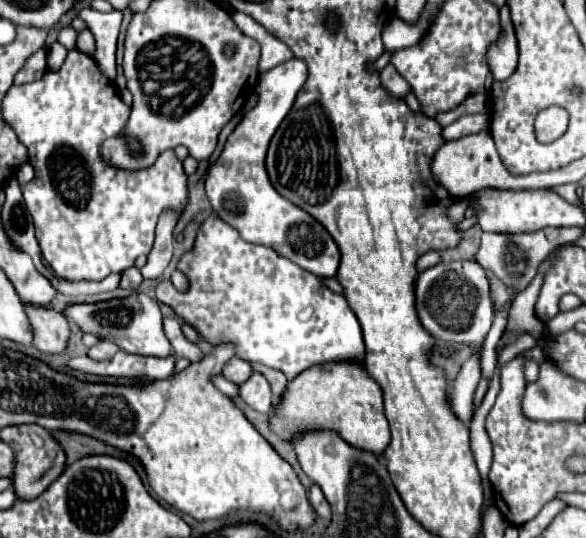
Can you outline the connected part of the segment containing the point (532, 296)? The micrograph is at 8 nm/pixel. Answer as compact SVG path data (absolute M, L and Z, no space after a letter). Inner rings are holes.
M556 248L538 268L532 284L528 284L528 288L524 292L520 292L512 304L512 310L510 310L510 316L508 316L508 330L512 328L522 328L522 330L532 330L534 334L536 332L544 332L544 324L536 322L536 316L534 316L534 304L538 300L538 294L540 294L540 288L544 284L544 276L552 270L554 266L554 260L558 256L560 248Z

